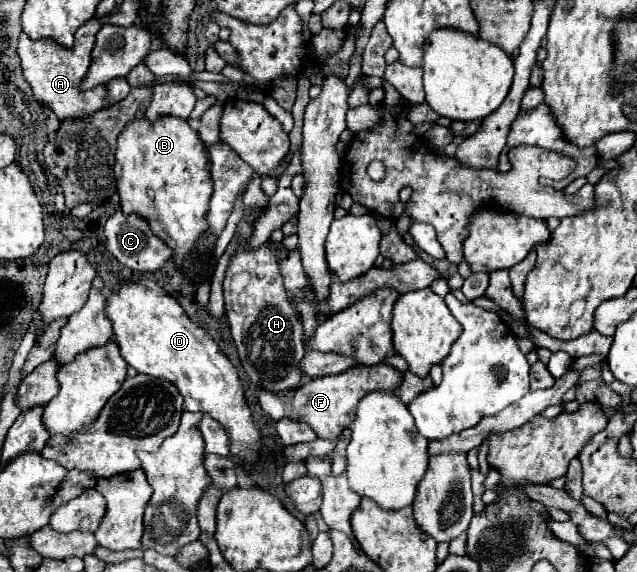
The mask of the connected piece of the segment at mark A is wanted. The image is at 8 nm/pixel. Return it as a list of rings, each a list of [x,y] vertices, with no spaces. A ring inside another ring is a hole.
[[[89,19],[77,31],[77,45],[73,49],[61,49],[61,45],[53,45],[53,41],[33,41],[21,33],[19,37],[19,57],[25,81],[31,85],[33,95],[39,105],[49,107],[61,121],[87,117],[89,113],[101,111],[107,105],[107,87],[97,85],[89,91],[81,89],[81,81],[91,65],[91,51],[95,45],[95,35],[101,29],[101,21]]]

